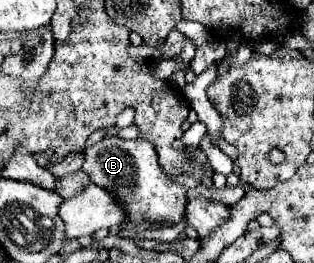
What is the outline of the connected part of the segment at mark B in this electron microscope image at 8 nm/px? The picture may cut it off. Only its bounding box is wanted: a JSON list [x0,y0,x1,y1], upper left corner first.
[83,136,199,226]

